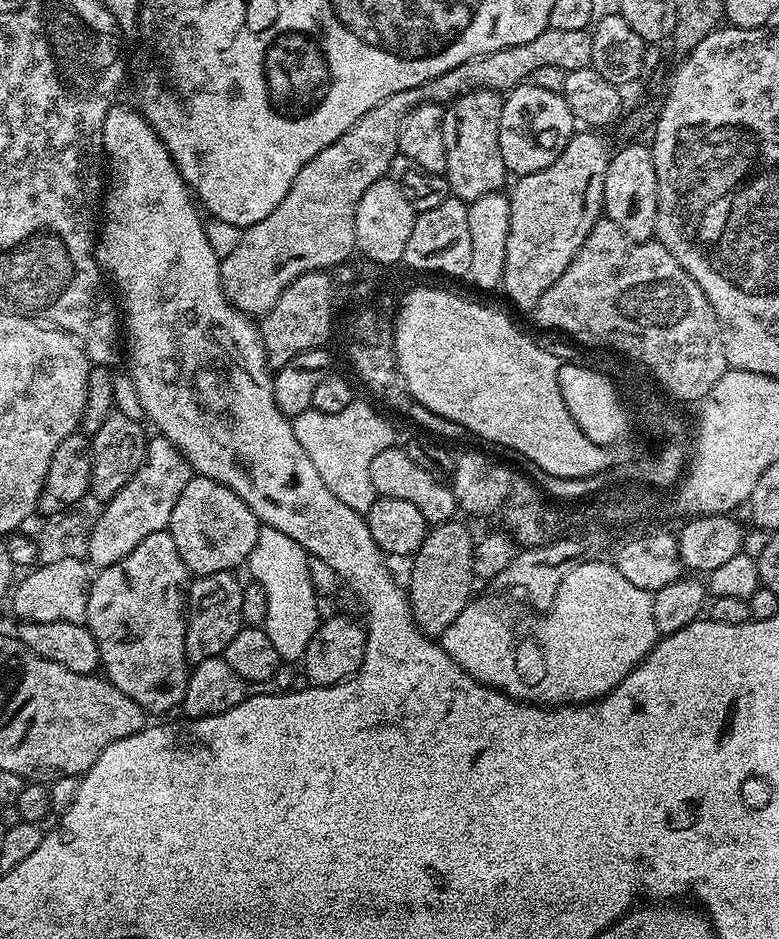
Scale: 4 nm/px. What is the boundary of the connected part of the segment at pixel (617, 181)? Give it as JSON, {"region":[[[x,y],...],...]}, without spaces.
{"region":[[[628,144],[611,153],[604,183],[603,215],[634,242],[641,244],[656,235],[658,218],[658,174],[654,170],[651,147],[645,144]]]}

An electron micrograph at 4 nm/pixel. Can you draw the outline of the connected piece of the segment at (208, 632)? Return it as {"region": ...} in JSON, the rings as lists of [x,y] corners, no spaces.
{"region":[[[235,571],[215,572],[196,576],[186,593],[186,619],[184,621],[184,659],[189,665],[200,664],[206,658],[223,657],[226,646],[238,634],[242,618],[244,584]]]}

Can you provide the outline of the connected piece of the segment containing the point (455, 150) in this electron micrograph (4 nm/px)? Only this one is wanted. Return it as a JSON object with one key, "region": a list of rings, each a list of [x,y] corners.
{"region":[[[476,88],[473,92],[462,94],[458,99],[444,108],[442,122],[442,138],[446,142],[446,170],[448,191],[457,200],[471,202],[491,192],[499,192],[505,186],[504,179],[509,179],[508,167],[502,162],[502,146],[500,145],[500,123],[502,122],[502,106],[504,96],[492,88]]]}

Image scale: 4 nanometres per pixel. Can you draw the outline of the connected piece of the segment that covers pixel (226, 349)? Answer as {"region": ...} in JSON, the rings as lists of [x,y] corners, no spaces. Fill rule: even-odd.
{"region":[[[113,103],[111,110],[106,114],[106,122],[102,126],[106,157],[106,191],[102,197],[102,227],[99,229],[94,247],[96,260],[100,264],[103,275],[109,281],[112,279],[116,283],[117,293],[115,292],[115,295],[118,297],[118,304],[122,309],[122,332],[123,335],[124,332],[128,335],[126,375],[133,380],[134,390],[137,391],[141,406],[144,408],[144,415],[149,421],[152,419],[152,424],[158,430],[159,435],[166,437],[180,451],[195,475],[205,476],[234,490],[234,494],[238,494],[238,498],[242,498],[242,502],[246,502],[246,506],[250,506],[250,510],[263,527],[282,530],[282,534],[294,538],[294,542],[298,542],[298,546],[302,546],[309,557],[317,556],[328,567],[328,572],[335,574],[340,569],[340,548],[342,548],[340,534],[344,528],[342,512],[346,510],[346,504],[328,489],[326,482],[322,482],[318,470],[314,470],[314,462],[310,462],[310,454],[306,454],[306,450],[302,450],[302,446],[294,434],[292,420],[284,416],[282,410],[278,410],[272,389],[273,373],[269,369],[268,356],[264,353],[264,344],[260,340],[260,329],[224,296],[220,285],[221,259],[210,248],[205,221],[200,220],[199,214],[196,213],[197,205],[194,203],[193,193],[185,184],[180,171],[176,169],[176,164],[172,161],[168,148],[160,141],[158,134],[139,110],[135,107],[127,108],[126,105],[120,103]]]}

